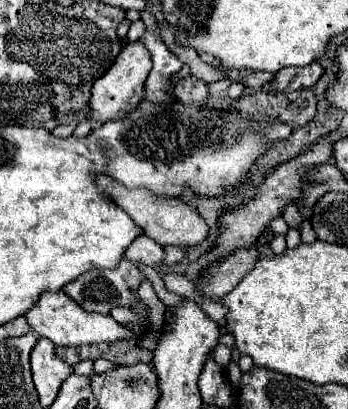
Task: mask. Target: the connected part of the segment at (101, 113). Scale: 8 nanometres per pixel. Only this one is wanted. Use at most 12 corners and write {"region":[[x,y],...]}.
{"region":[[126,44],[92,86],[90,118],[124,118],[142,102],[148,50]]}

